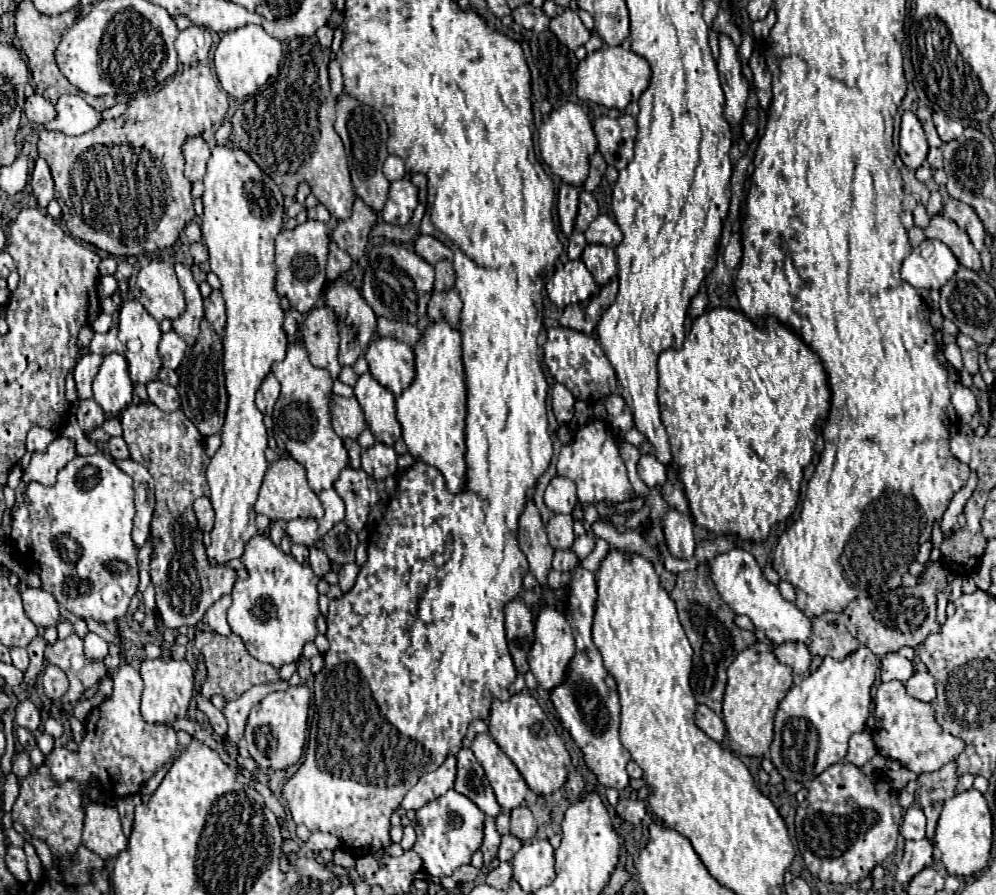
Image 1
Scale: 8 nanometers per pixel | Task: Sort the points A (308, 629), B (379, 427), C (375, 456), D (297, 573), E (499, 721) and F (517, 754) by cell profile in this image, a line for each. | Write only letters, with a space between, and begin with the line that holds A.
A D
B
C
E F

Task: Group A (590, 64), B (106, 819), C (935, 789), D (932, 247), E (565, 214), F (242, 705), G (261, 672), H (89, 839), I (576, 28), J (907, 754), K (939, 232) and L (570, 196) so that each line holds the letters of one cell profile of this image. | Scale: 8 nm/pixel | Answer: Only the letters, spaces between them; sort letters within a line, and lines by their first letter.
A
B H
C
D
E L
F
G
I
J
K

